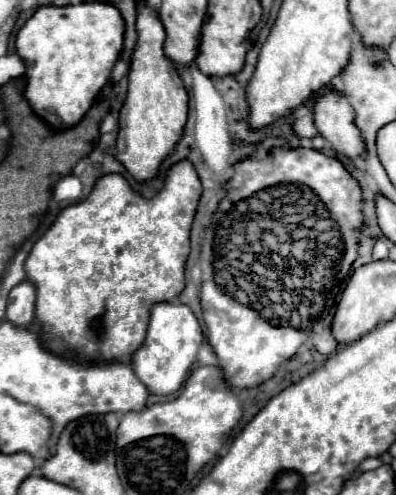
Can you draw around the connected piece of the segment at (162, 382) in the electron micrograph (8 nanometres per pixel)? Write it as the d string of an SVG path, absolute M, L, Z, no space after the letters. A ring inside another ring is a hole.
M167 301L167 303L157 303L151 309L151 321L147 329L147 337L143 345L133 353L131 357L131 367L139 381L149 389L149 393L155 395L171 395L179 391L183 381L189 375L189 369L193 361L197 359L197 351L203 343L203 333L199 327L197 317L193 311L179 303L179 301Z

